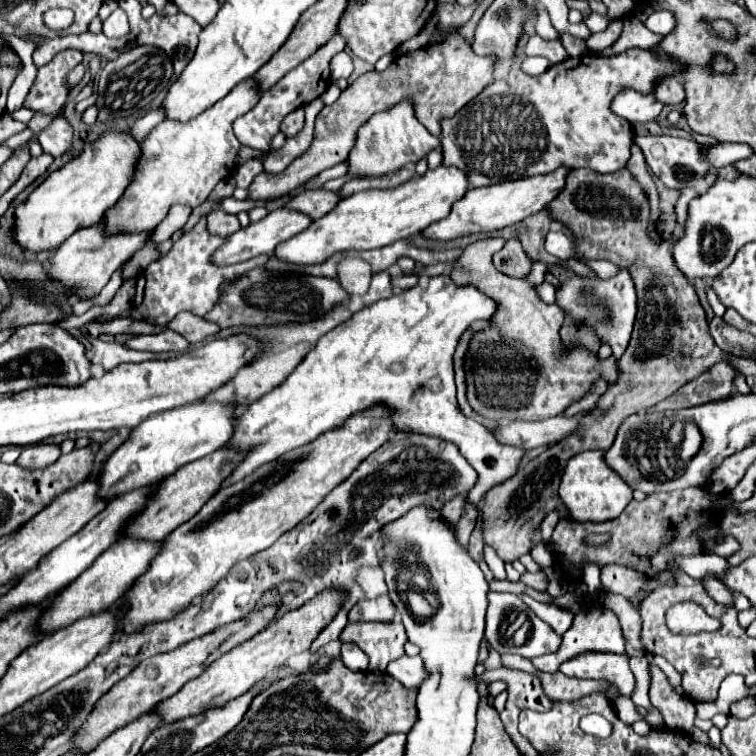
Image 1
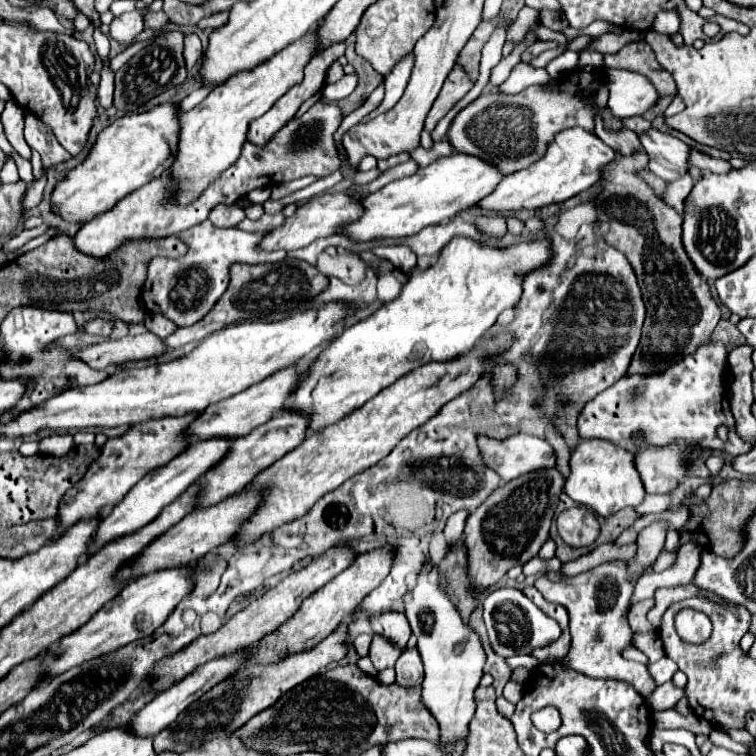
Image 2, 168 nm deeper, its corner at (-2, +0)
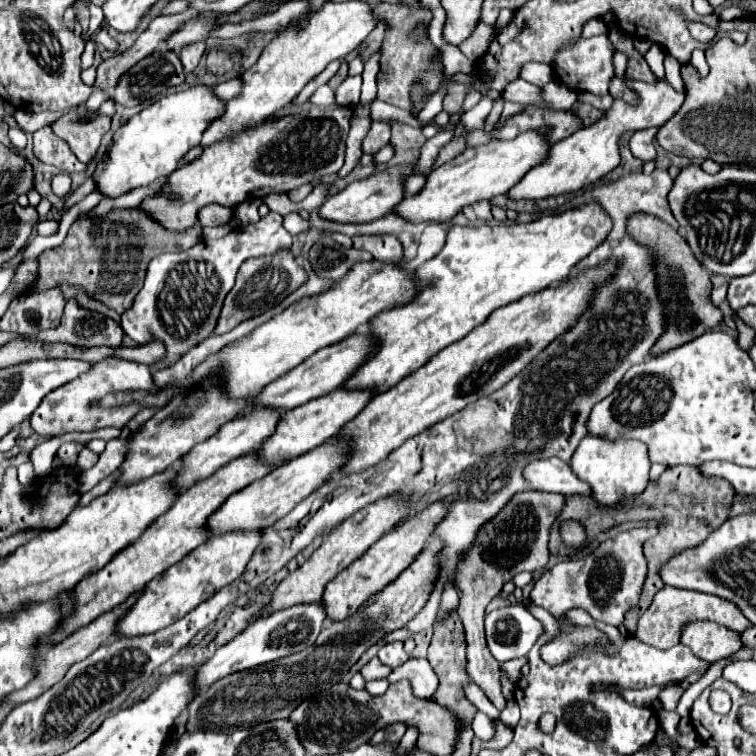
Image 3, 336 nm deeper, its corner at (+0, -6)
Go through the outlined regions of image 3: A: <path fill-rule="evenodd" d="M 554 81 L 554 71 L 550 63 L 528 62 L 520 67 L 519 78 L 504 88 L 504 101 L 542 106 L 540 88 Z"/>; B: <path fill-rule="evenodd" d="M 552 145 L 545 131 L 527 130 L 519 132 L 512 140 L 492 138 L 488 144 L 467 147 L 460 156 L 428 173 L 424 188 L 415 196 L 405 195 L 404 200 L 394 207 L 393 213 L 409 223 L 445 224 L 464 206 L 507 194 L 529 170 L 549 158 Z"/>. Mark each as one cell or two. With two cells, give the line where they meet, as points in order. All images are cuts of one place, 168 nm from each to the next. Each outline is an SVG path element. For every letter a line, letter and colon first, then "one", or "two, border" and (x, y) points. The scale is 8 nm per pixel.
A: two, border (519, 77), (529, 81), (539, 88)
B: one

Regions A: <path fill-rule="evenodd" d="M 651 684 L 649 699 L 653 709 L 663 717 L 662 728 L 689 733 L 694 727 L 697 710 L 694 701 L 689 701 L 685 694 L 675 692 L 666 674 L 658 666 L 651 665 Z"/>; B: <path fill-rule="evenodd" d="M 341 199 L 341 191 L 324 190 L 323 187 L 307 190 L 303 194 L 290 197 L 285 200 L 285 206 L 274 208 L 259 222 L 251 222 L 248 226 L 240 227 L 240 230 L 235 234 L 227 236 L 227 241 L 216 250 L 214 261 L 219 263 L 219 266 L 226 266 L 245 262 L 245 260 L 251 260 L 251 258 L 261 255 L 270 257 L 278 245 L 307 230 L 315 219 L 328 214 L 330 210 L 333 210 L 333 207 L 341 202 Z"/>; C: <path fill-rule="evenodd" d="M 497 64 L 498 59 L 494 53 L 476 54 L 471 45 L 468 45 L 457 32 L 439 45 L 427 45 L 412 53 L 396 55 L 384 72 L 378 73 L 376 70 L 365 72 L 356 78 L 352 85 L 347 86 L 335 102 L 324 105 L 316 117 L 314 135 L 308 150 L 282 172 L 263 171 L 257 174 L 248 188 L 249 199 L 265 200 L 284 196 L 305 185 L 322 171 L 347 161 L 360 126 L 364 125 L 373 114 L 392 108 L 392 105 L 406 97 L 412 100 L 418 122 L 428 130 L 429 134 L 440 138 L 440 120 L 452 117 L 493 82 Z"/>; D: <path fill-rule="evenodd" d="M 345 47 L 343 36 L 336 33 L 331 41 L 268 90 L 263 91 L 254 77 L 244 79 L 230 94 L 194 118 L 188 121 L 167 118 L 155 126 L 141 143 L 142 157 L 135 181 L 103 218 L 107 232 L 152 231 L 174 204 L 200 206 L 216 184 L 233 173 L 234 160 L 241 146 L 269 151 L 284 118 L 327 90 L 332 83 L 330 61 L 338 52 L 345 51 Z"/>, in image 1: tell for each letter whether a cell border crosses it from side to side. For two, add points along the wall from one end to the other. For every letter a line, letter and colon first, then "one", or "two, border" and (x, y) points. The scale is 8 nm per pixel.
A: one
B: two, border (285, 206), (300, 209), (313, 220)
C: one
D: two, border (263, 91), (260, 99), (253, 107), (240, 115), (231, 124), (233, 134), (241, 145)

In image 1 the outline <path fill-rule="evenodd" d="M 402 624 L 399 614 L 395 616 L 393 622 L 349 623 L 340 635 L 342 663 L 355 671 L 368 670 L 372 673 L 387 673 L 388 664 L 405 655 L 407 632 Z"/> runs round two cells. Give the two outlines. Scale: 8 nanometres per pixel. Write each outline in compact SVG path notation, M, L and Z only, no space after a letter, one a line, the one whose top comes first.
M400 615L393 622L355 622L349 623L340 635L340 641L353 642L367 654L368 671L387 673L390 662L405 655L407 632Z
M344 642L341 645L342 663L347 668L355 671L368 670L369 659L361 648L353 644L353 642Z

